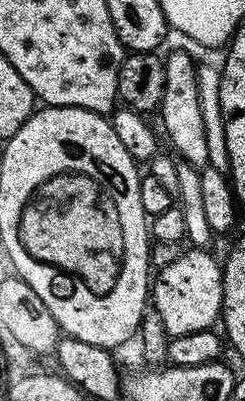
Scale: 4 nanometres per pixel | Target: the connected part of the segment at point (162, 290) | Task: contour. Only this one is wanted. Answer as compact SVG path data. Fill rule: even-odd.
M189 247L175 263L156 270L151 281L151 308L163 319L170 338L213 329L218 324L223 303L222 262L201 247Z

